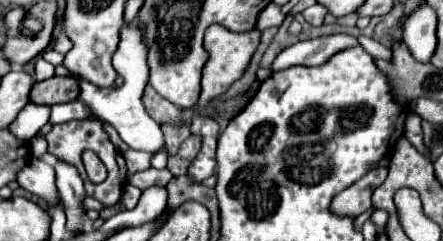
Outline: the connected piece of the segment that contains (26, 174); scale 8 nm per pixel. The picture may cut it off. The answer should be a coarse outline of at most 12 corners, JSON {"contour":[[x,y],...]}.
{"contour":[[34,158],[16,174],[20,188],[60,204],[54,168]]}

